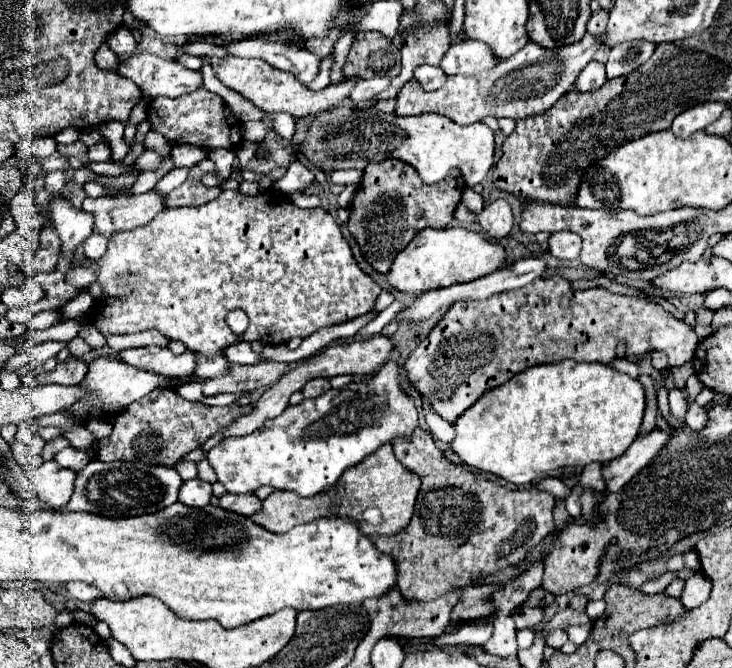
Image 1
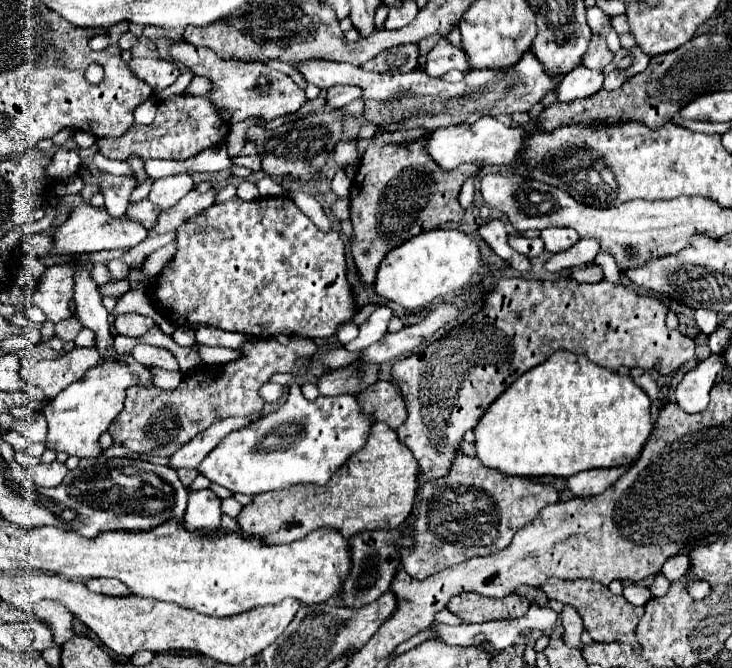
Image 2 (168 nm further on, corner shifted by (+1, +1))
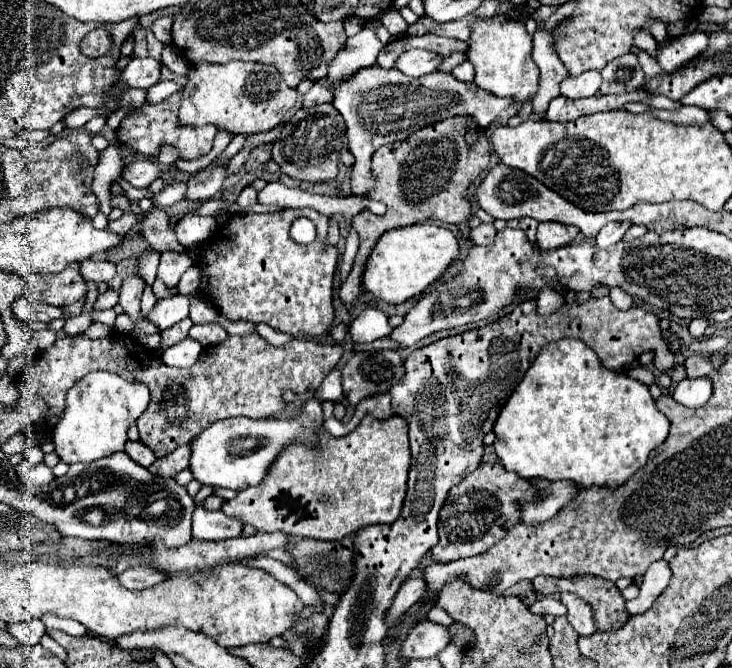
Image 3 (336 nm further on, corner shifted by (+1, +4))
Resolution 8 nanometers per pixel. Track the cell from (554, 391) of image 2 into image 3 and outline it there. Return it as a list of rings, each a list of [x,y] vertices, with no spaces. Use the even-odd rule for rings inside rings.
[[[565,338],[565,340],[557,340],[557,342],[551,342],[545,348],[541,348],[541,352],[533,360],[531,368],[525,372],[523,380],[519,382],[519,386],[515,388],[515,392],[511,394],[511,398],[503,406],[499,418],[497,418],[495,426],[493,426],[493,432],[497,434],[497,440],[495,440],[493,446],[495,446],[495,452],[497,452],[499,460],[501,460],[501,464],[509,472],[515,472],[525,480],[549,480],[549,482],[571,480],[571,482],[579,484],[581,488],[591,488],[591,486],[617,488],[617,486],[625,484],[625,480],[629,480],[629,476],[633,476],[639,468],[643,468],[647,464],[647,460],[649,460],[649,454],[663,444],[663,440],[669,436],[669,420],[655,408],[655,402],[653,402],[653,398],[649,394],[649,388],[645,384],[641,384],[639,380],[629,378],[627,374],[617,374],[613,370],[603,368],[599,358],[597,358],[597,354],[593,354],[593,350],[587,348],[581,340]]]

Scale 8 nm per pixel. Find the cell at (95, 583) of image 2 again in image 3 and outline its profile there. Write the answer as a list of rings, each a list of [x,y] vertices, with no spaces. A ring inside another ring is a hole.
[[[145,564],[145,566],[133,566],[125,570],[123,574],[119,574],[119,582],[129,590],[141,590],[141,588],[155,586],[157,582],[161,582],[161,576],[159,572],[153,572],[153,568]]]

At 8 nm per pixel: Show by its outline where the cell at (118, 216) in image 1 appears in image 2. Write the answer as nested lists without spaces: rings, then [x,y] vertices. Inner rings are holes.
[[[79,205],[73,207],[67,221],[61,225],[53,239],[53,255],[81,255],[81,253],[93,253],[101,249],[131,249],[137,243],[141,243],[147,237],[147,229],[143,229],[141,223],[131,221],[127,215],[111,217],[105,207],[93,207],[93,205]]]

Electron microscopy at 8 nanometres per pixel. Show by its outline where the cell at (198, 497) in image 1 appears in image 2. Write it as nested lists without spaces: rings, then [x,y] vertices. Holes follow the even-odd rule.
[[[211,489],[189,491],[185,523],[191,531],[211,531],[221,525],[221,499]]]

